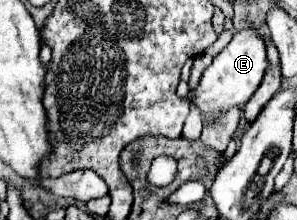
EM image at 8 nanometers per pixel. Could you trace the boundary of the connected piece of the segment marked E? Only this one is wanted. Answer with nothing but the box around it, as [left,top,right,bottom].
[190,28,268,124]

